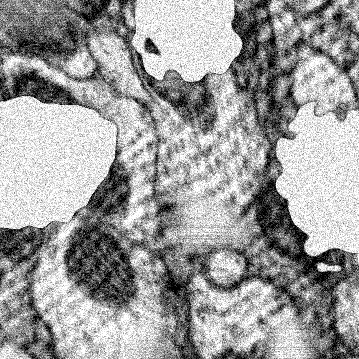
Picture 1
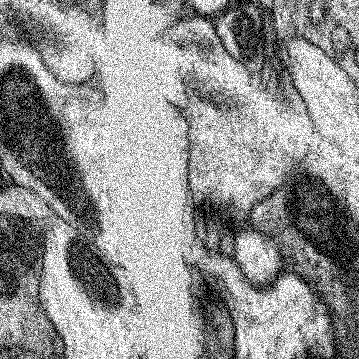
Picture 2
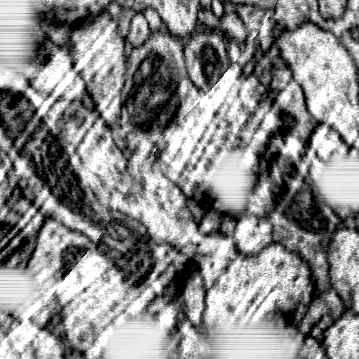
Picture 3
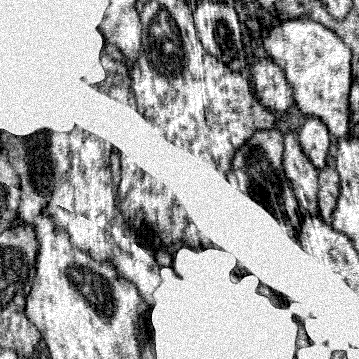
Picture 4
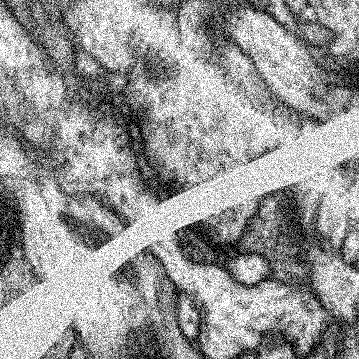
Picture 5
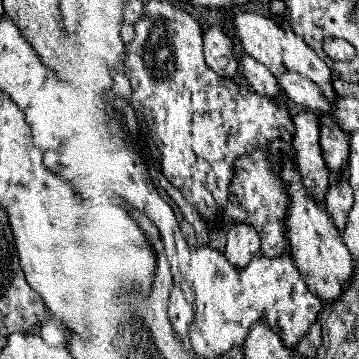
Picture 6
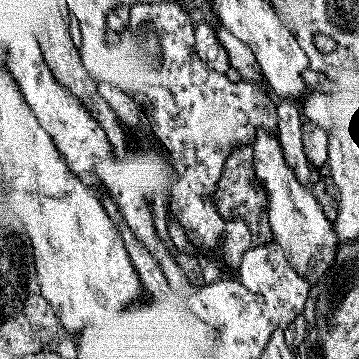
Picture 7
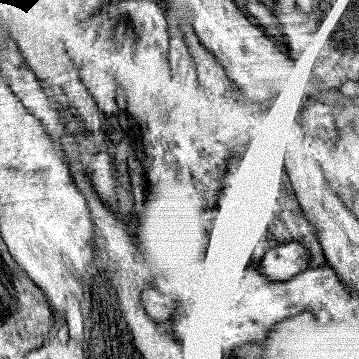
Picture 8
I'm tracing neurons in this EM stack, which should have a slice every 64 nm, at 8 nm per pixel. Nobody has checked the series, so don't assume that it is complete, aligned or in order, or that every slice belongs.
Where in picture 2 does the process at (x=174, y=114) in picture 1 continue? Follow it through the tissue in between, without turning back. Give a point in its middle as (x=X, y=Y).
(x=241, y=150)

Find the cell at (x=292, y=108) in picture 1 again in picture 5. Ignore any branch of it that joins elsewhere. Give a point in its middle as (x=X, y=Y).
(x=238, y=65)

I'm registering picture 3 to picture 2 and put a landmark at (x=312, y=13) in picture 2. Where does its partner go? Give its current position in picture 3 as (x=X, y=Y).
(x=328, y=2)

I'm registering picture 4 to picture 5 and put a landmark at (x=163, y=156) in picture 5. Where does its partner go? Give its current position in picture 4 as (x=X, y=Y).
(x=135, y=188)

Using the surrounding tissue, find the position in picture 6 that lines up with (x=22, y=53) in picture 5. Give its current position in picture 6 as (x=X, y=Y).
(x=34, y=67)

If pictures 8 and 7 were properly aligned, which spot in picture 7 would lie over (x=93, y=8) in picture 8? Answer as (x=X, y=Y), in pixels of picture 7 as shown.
(x=115, y=2)

